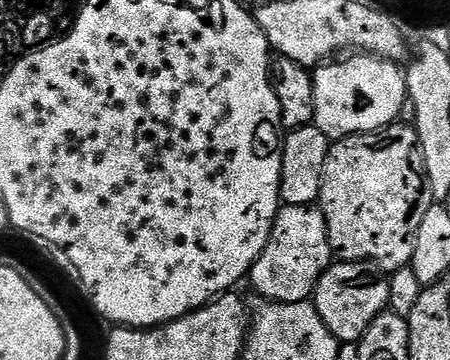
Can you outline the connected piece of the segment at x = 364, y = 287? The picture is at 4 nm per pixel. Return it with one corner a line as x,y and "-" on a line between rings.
336,260
328,267
327,272
317,280
314,305
318,316
322,316
326,328
330,328
330,332
336,337
337,342
341,344
345,342
359,343
366,332
366,328
370,328
370,324
374,324
376,317
389,309
388,297
391,296
392,290
383,277
387,278
373,263

